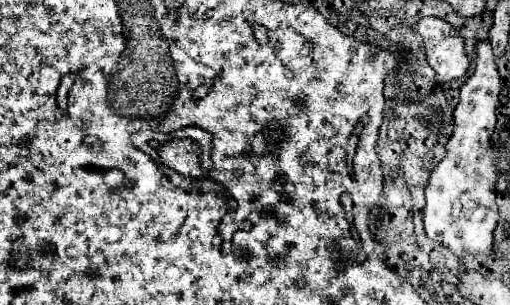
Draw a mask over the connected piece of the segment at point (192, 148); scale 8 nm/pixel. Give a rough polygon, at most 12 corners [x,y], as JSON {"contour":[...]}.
{"contour":[[171,140],[157,150],[161,164],[183,176],[201,176],[201,148]]}

